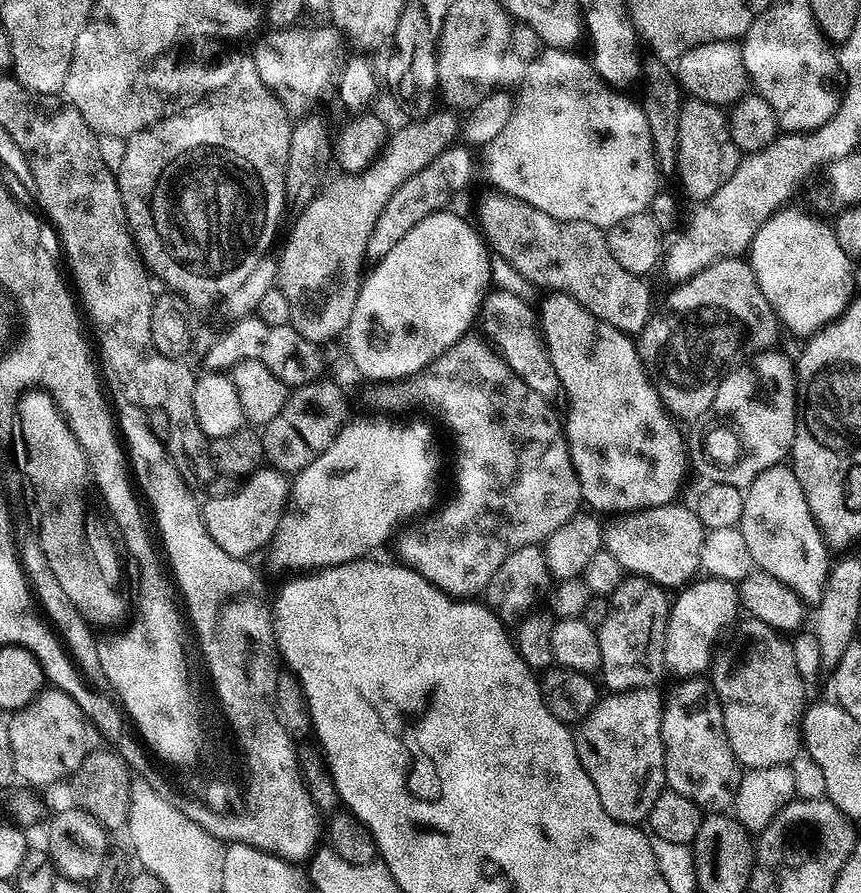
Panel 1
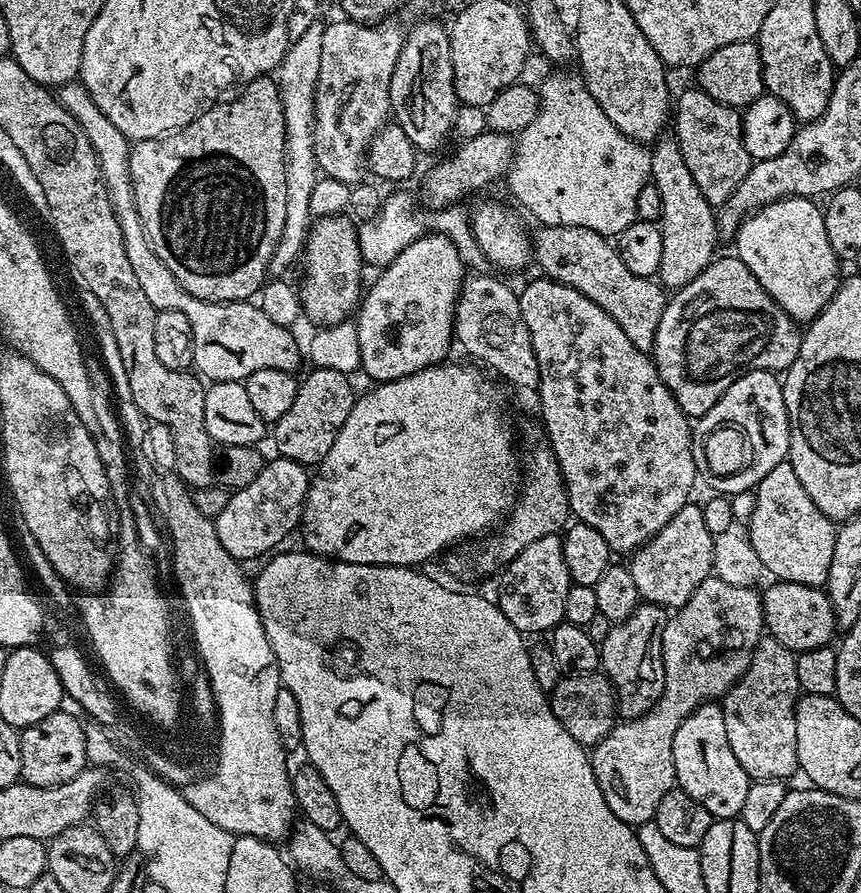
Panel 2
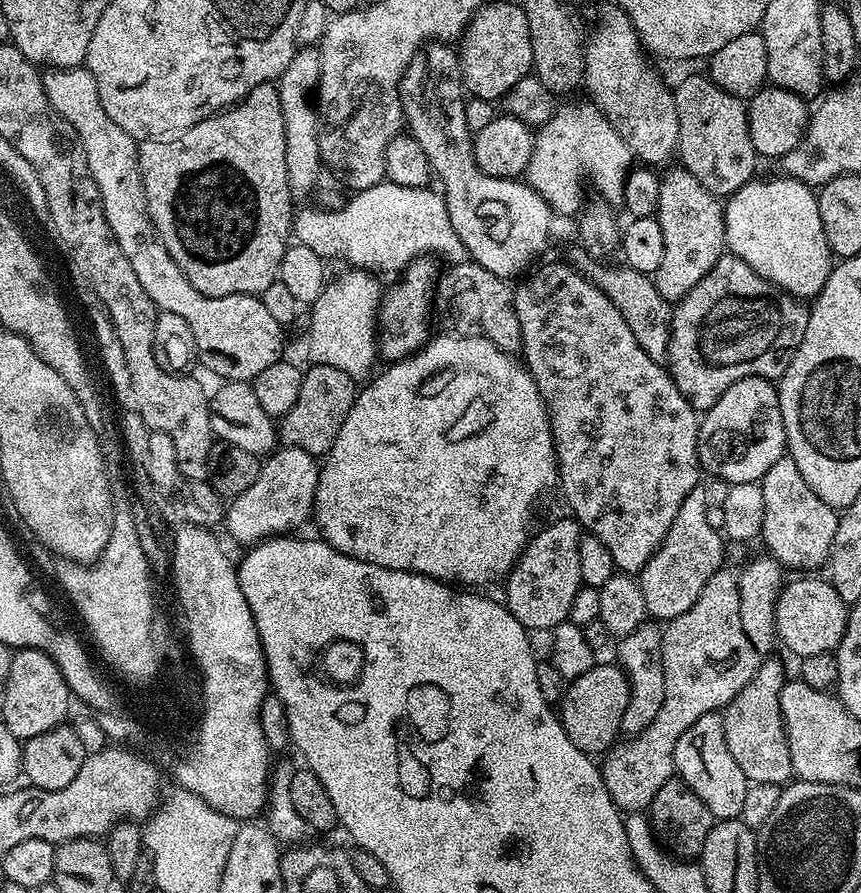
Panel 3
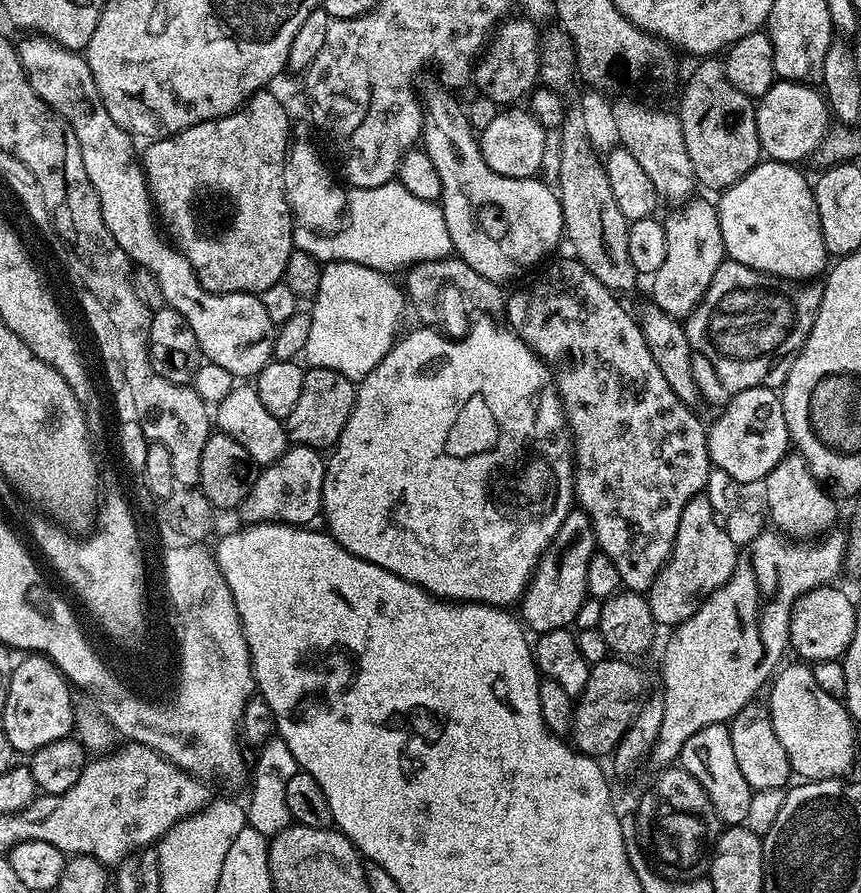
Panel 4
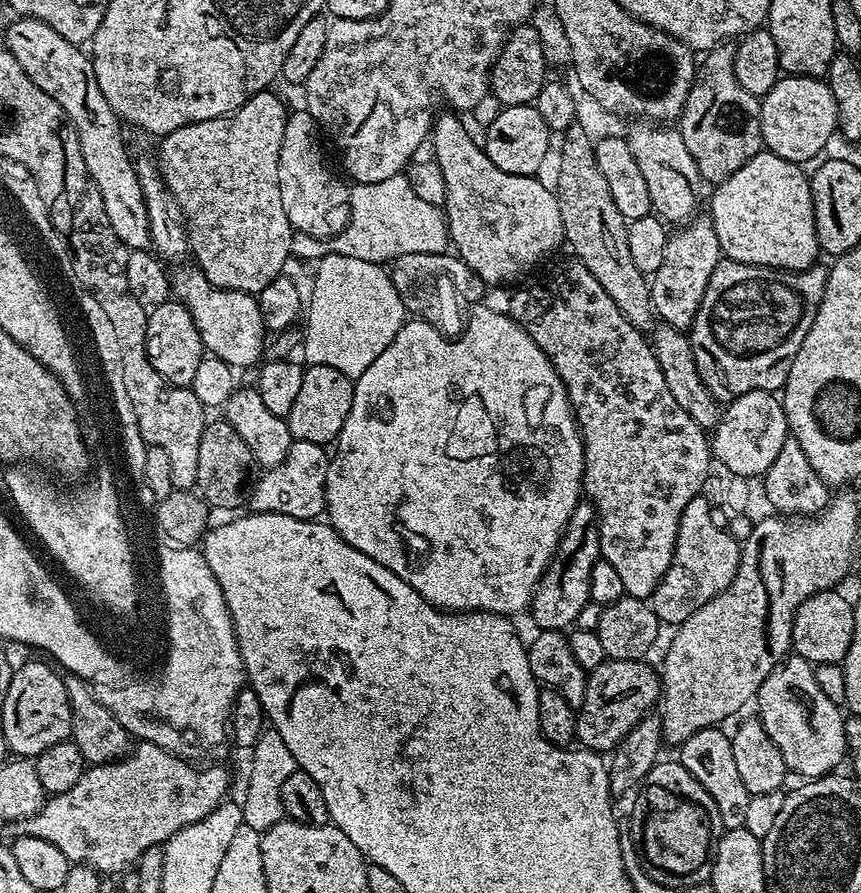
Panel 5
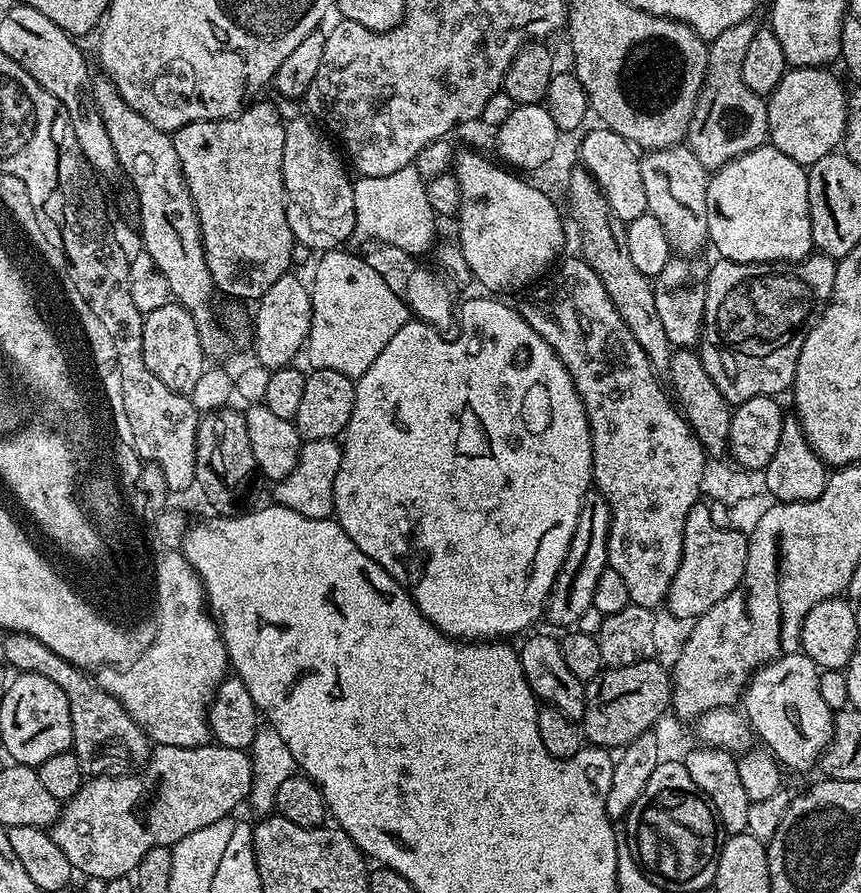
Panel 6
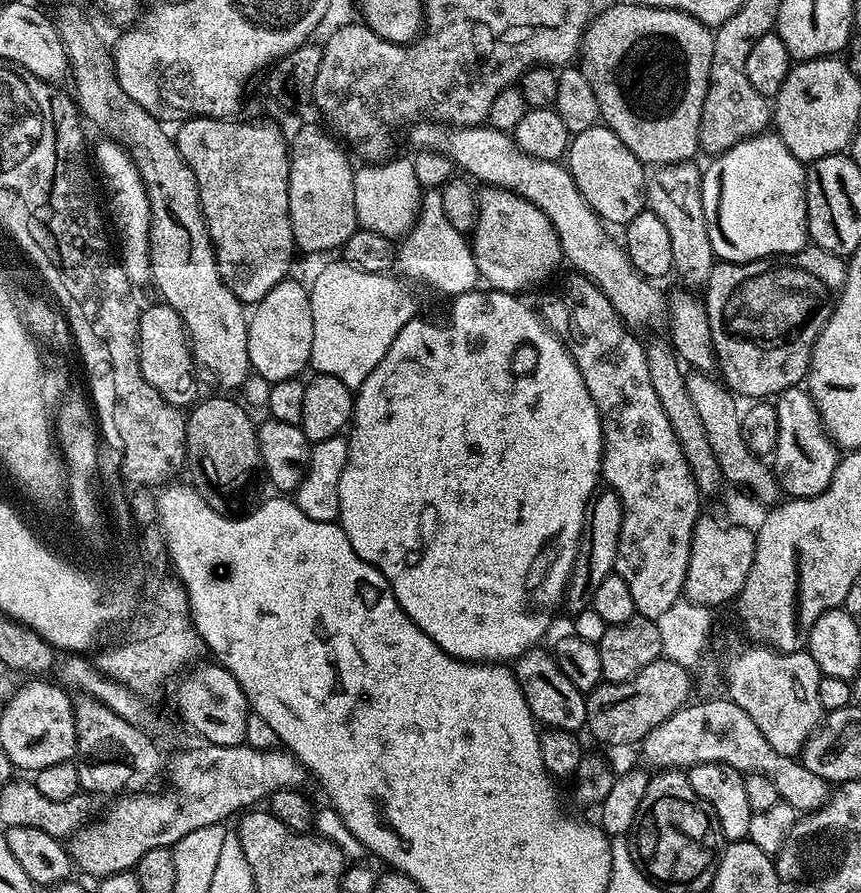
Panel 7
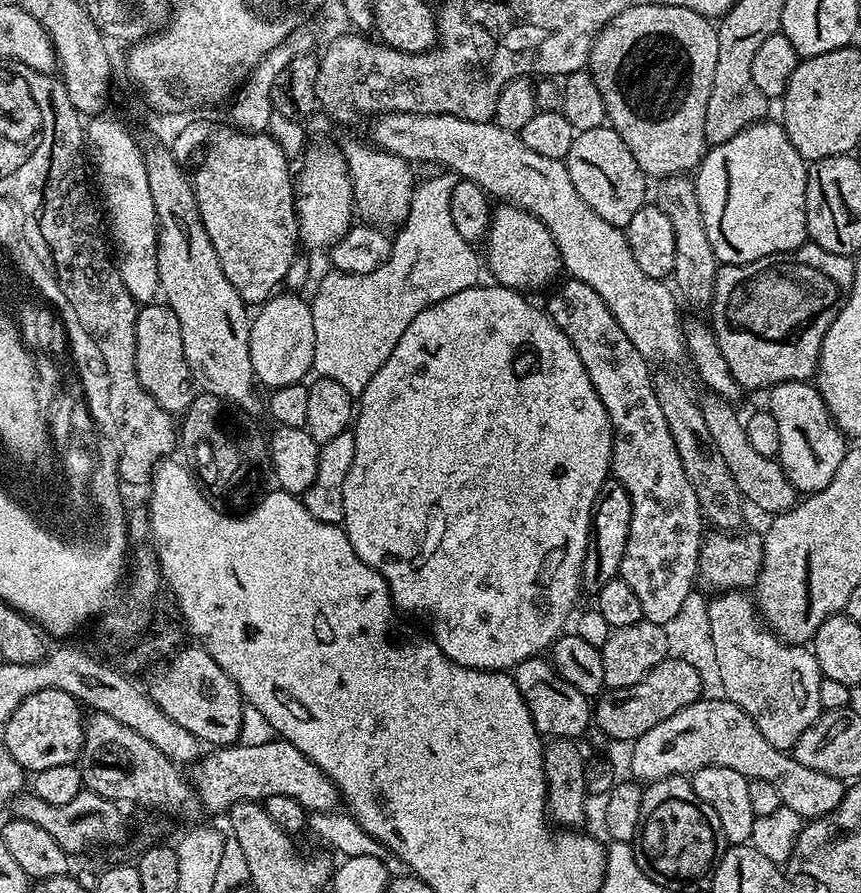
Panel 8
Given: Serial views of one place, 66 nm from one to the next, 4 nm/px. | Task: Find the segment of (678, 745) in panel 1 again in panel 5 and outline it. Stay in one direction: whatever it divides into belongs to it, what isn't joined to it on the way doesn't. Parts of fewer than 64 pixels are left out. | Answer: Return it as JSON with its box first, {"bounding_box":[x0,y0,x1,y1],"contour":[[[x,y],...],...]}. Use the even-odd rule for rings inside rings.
{"bounding_box":[678,727,750,829],"contour":[[[723,727],[703,728],[698,734],[691,736],[678,748],[678,759],[686,770],[702,787],[710,798],[714,798],[714,806],[718,806],[718,814],[722,818],[725,829],[743,828],[746,822],[746,806],[750,806],[750,796],[742,778],[738,774],[738,766],[734,763],[731,735]]]}

